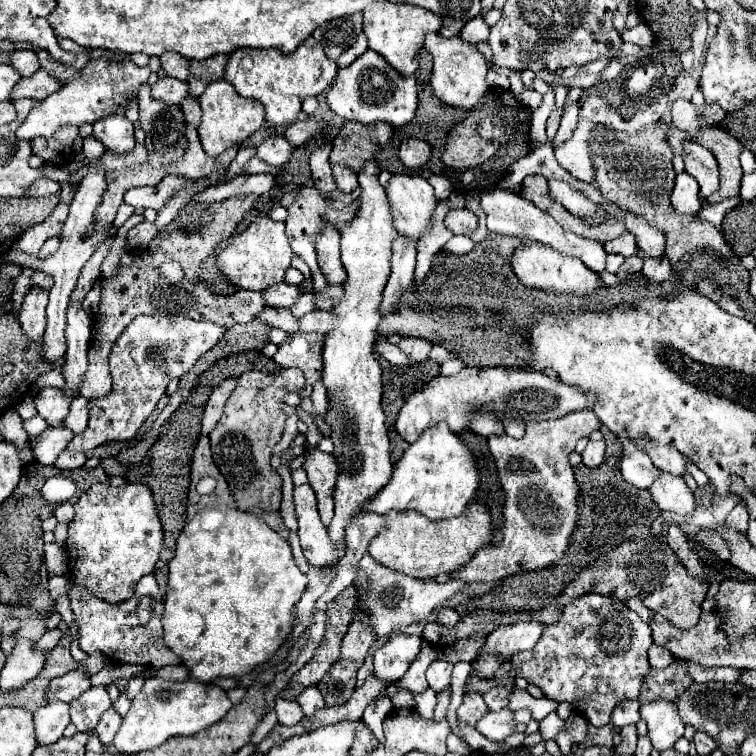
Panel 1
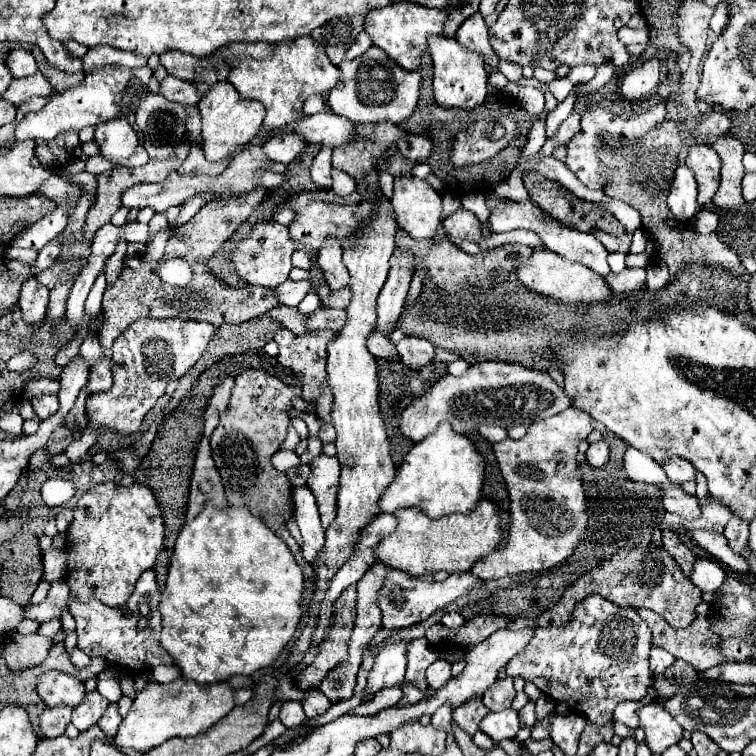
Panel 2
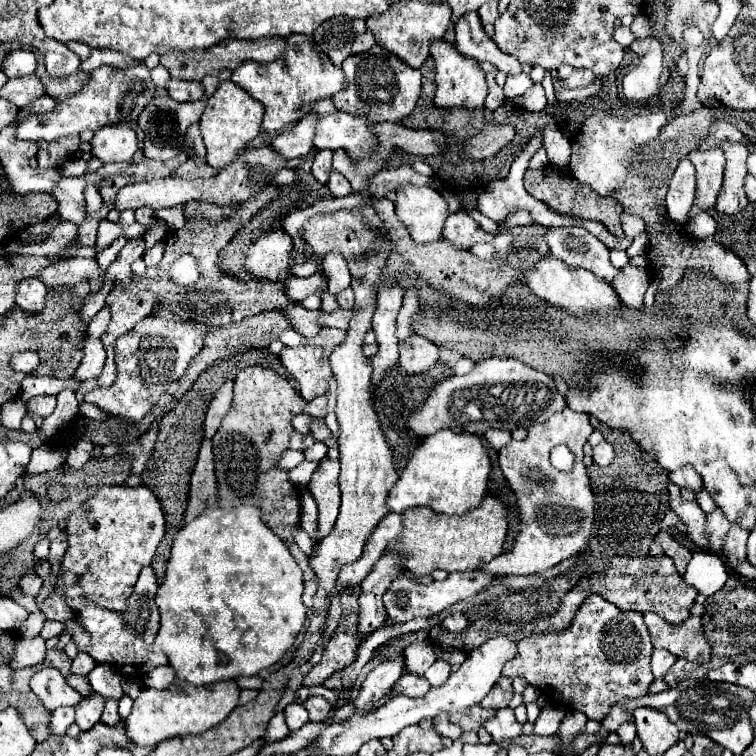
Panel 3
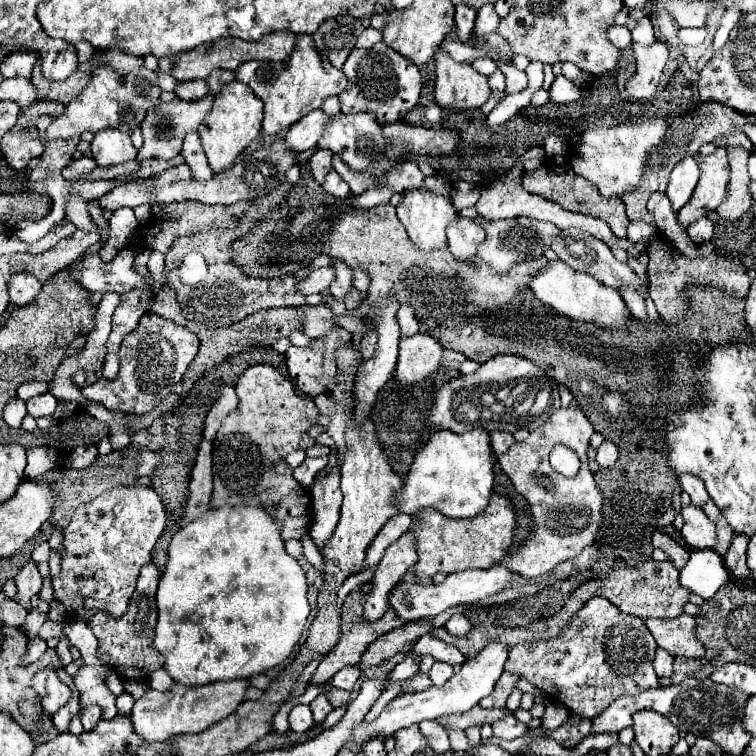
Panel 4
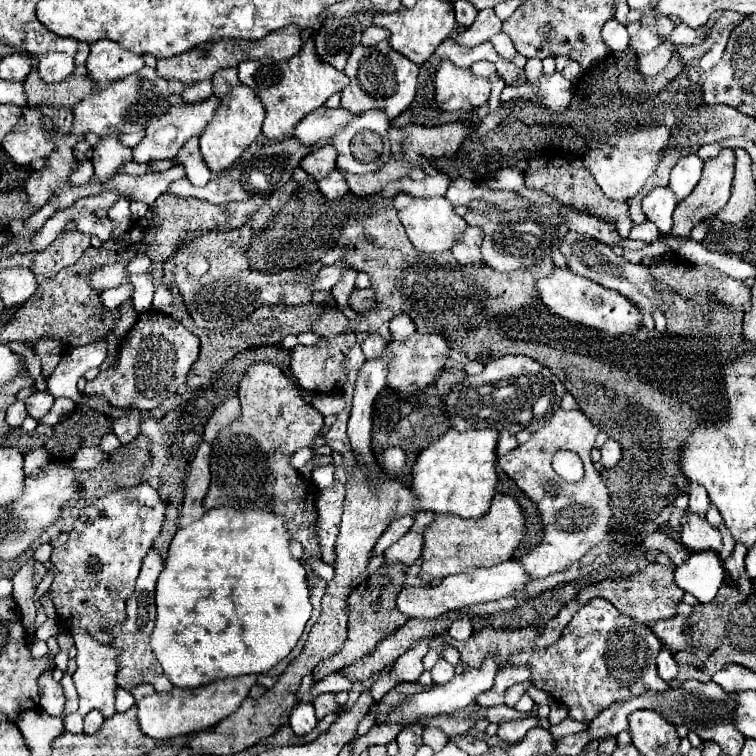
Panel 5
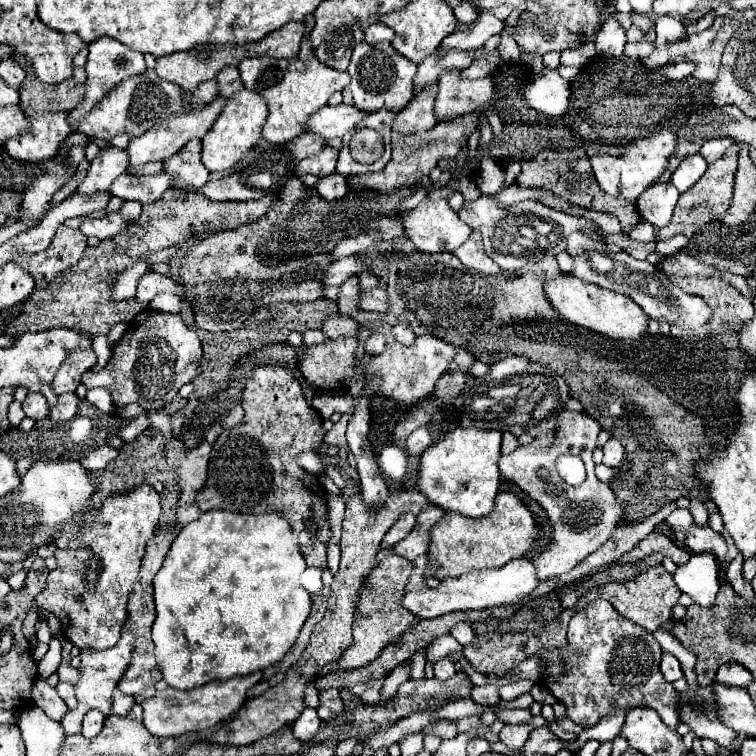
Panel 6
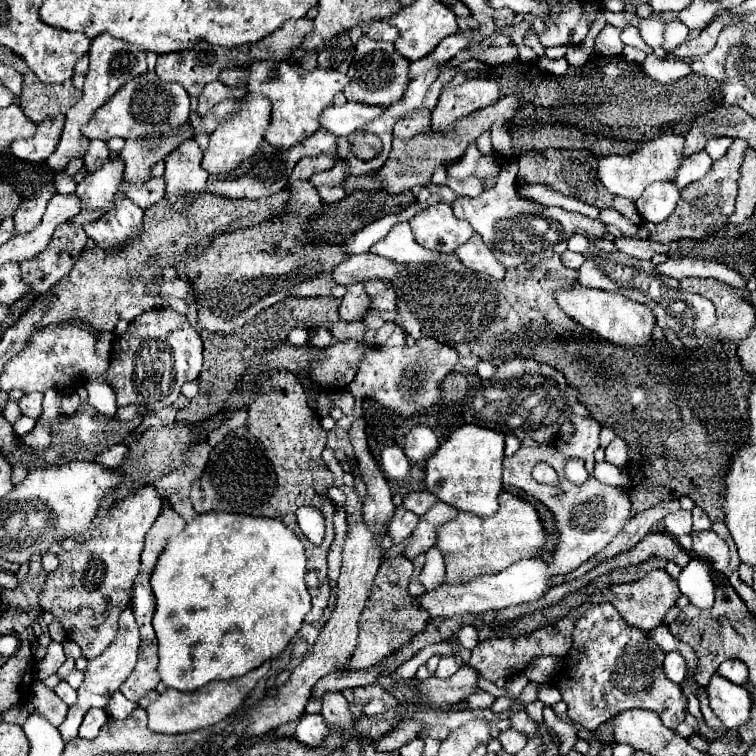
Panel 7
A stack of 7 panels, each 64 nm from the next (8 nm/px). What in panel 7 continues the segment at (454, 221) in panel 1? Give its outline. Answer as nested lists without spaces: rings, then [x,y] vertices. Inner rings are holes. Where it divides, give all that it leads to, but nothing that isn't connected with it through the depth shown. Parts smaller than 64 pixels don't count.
[[[474,234],[474,236],[472,236],[466,244],[462,244],[454,254],[458,256],[458,260],[460,260],[466,268],[470,268],[470,270],[474,270],[474,272],[488,274],[488,276],[492,276],[492,278],[496,278],[496,280],[502,280],[502,278],[504,278],[506,268],[496,262],[496,258],[492,256],[490,248],[484,244],[484,240],[482,240],[480,234]]]

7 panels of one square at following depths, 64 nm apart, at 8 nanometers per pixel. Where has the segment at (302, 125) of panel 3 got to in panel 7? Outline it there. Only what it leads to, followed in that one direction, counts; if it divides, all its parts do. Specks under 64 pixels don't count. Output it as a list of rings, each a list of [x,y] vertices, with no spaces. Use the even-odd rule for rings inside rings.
[[[346,102],[344,106],[328,106],[320,114],[320,126],[334,136],[350,136],[356,130],[362,130],[364,124],[380,116],[384,108],[368,108],[366,104]]]

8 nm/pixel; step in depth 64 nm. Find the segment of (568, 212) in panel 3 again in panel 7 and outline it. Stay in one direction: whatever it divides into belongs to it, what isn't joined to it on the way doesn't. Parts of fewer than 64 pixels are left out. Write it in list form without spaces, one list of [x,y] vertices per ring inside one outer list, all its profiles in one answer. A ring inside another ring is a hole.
[[[544,150],[544,152],[526,152],[518,160],[520,170],[518,178],[526,184],[546,184],[554,188],[556,192],[562,192],[564,196],[572,196],[580,202],[586,202],[596,208],[614,208],[624,218],[628,218],[634,226],[642,224],[642,216],[636,212],[636,204],[628,198],[612,196],[606,188],[602,188],[598,176],[596,176],[596,158],[590,150]]]

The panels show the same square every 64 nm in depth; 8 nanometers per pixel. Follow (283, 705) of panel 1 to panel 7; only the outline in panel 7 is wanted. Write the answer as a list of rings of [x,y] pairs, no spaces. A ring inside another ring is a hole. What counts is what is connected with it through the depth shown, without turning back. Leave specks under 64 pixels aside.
[[[304,714],[300,720],[298,720],[298,726],[296,726],[296,740],[306,744],[306,746],[312,746],[312,748],[318,748],[322,746],[322,740],[324,736],[328,734],[328,726],[324,724],[322,716],[320,714]]]

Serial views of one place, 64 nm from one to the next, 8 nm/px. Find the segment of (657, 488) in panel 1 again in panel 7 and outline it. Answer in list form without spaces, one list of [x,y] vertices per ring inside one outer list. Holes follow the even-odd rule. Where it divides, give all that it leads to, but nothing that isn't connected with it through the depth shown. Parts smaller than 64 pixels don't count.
[[[712,530],[704,532],[692,532],[692,552],[700,558],[706,558],[712,562],[712,568],[718,572],[726,572],[728,568],[728,546],[726,542]]]

